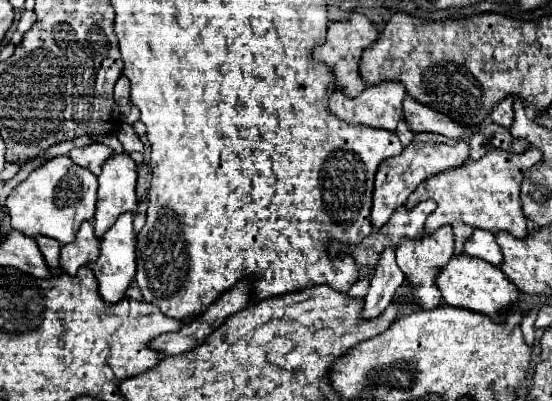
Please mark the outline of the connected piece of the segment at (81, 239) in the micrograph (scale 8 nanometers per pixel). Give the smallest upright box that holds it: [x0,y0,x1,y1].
[62,221,100,275]

